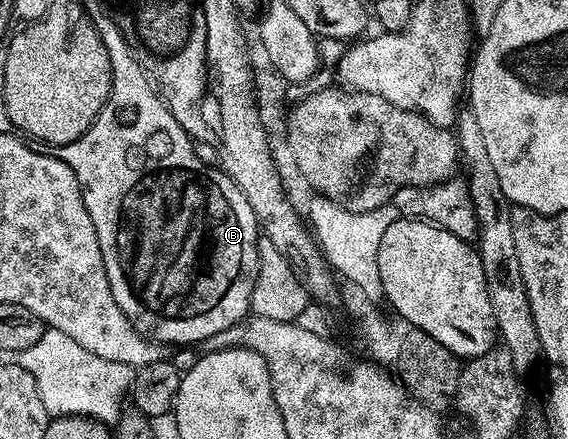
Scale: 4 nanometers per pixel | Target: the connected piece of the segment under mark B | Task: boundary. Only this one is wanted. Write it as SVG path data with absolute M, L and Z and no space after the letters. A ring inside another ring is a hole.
M113 24L98 26L98 35L104 40L108 48L108 56L112 64L112 92L104 104L104 108L96 116L94 123L76 141L67 146L49 147L48 153L53 158L59 158L64 164L76 172L76 180L82 189L84 208L88 208L88 216L92 216L92 224L96 224L96 240L100 240L100 252L106 269L106 279L112 288L112 296L116 296L116 304L124 312L124 316L134 325L138 333L144 338L149 338L163 344L202 344L206 339L216 336L216 332L224 332L224 328L232 328L237 322L243 321L251 313L250 297L254 287L254 277L258 275L258 240L260 227L256 220L256 212L244 200L244 192L232 179L218 166L205 166L199 157L193 152L194 143L186 129L172 116L172 112L162 101L161 94L150 81L150 75L146 73L138 62L133 50L126 43L125 36L120 28Z

